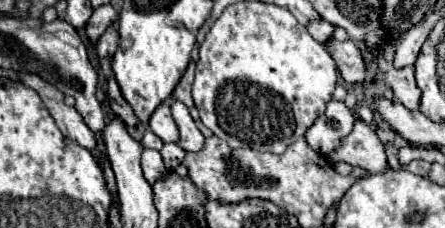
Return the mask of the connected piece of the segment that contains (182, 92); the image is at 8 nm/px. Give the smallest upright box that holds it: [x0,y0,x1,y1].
[172,61,196,107]

